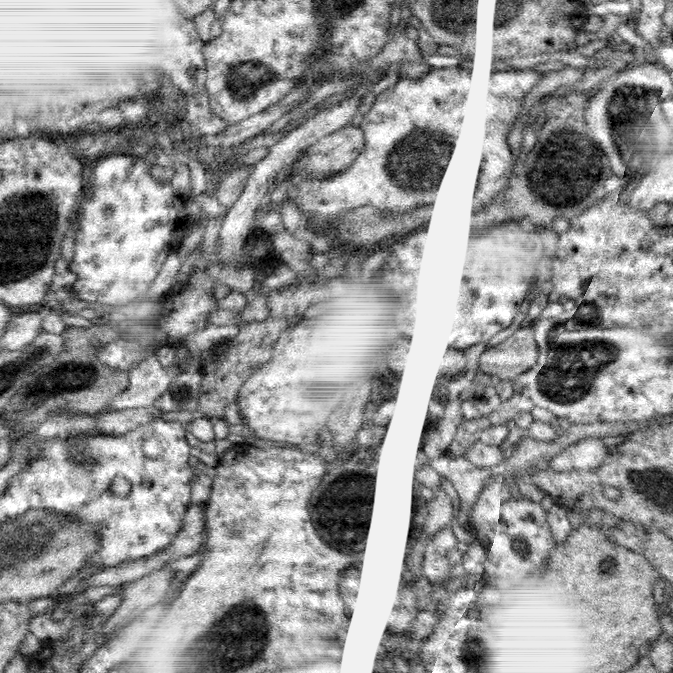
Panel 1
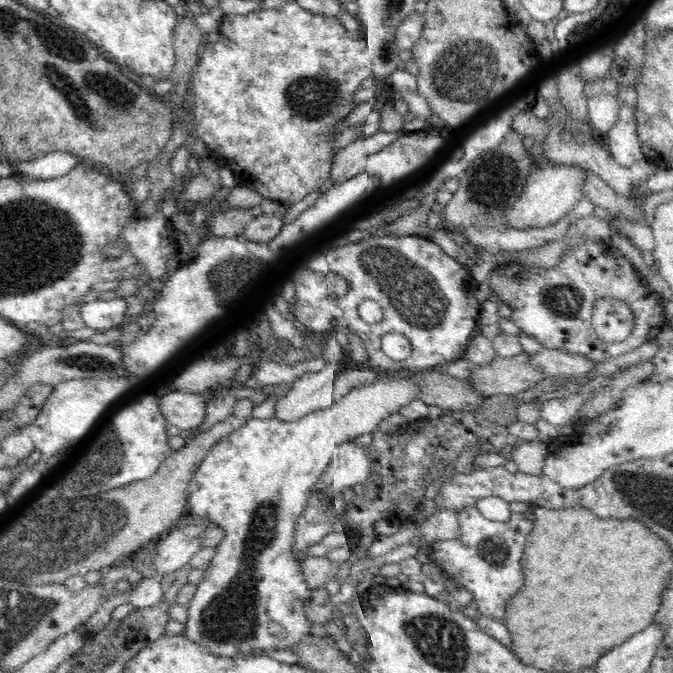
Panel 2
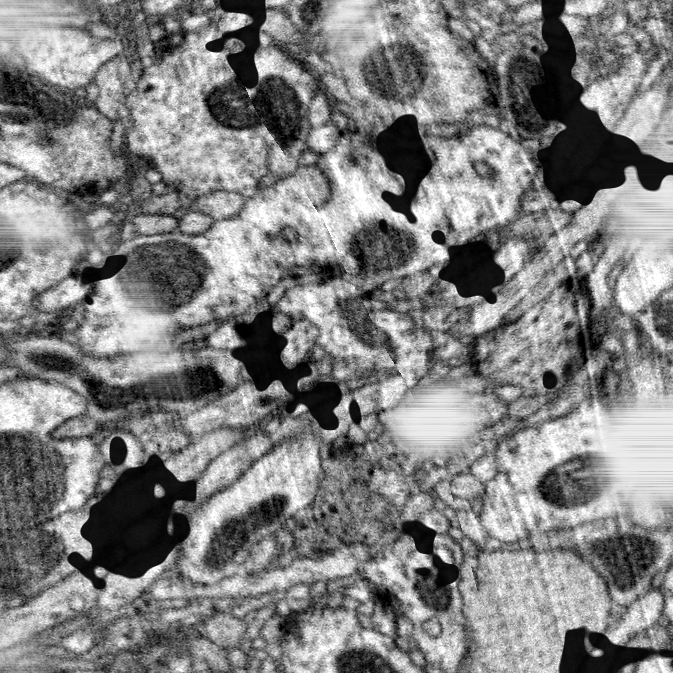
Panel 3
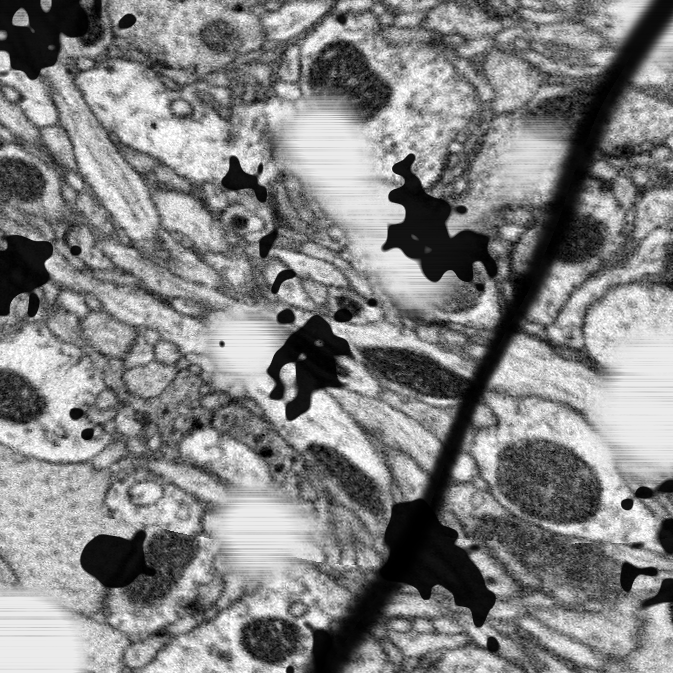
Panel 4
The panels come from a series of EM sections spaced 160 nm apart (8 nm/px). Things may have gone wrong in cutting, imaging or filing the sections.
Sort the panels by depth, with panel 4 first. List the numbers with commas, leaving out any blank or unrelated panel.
4, 3, 2, 1

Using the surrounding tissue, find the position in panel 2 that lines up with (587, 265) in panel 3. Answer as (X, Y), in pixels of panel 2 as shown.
(612, 235)

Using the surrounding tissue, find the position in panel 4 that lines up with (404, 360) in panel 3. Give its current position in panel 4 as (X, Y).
(210, 285)

